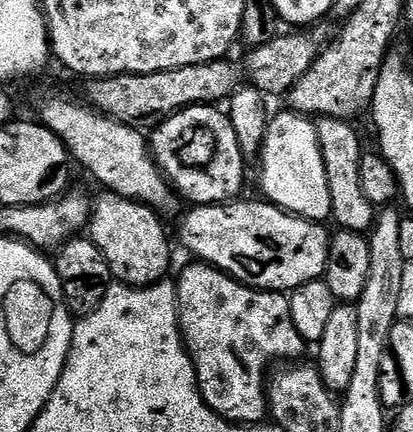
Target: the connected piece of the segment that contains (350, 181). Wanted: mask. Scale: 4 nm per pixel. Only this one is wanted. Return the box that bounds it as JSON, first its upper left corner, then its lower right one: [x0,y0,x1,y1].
[315,117,375,234]

